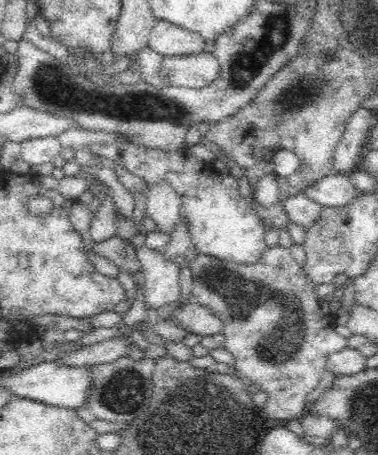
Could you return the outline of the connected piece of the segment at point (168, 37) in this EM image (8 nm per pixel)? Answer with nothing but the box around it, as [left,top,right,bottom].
[148,20,204,58]

